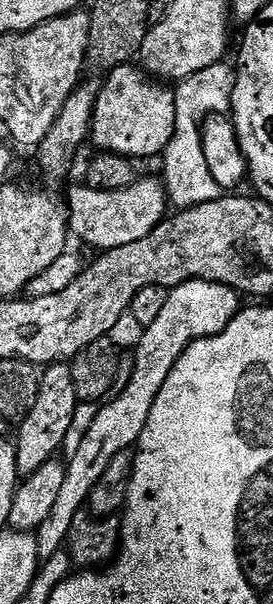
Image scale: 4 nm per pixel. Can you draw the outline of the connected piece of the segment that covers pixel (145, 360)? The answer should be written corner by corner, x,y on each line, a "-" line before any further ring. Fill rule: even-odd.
187,281
169,292
166,307
159,312
158,319
145,328
142,339
136,344
136,362
129,381
115,396
100,405
98,415
90,431
86,432
77,454
66,461
66,479
58,499
46,523
42,523
34,533
41,562
48,561
65,548
74,519
87,506
94,487
98,487
98,479
102,479
114,455
122,455
122,451
132,449
139,442
146,427
146,419
150,419
150,407
154,407
154,399
158,399
162,383
166,383
170,371
174,371
174,363
178,363
186,347
198,339
222,332
240,312
240,301
241,294
236,290
213,281

